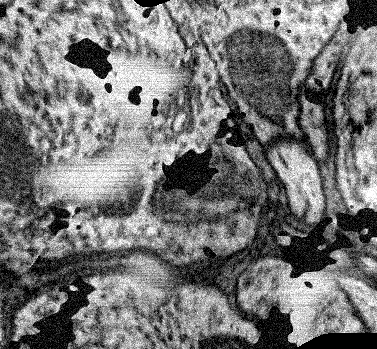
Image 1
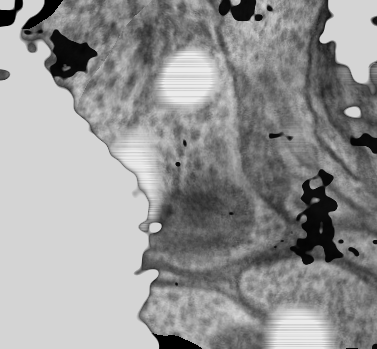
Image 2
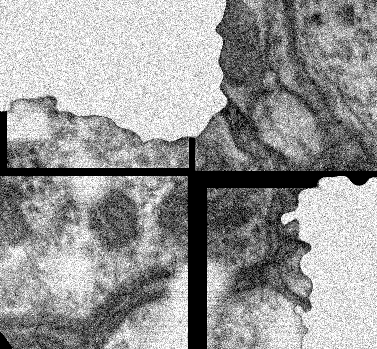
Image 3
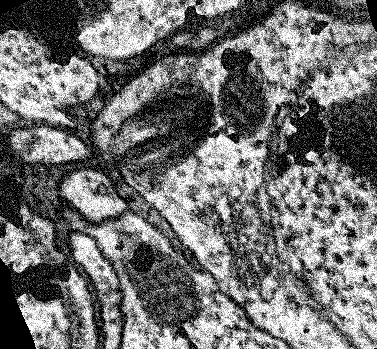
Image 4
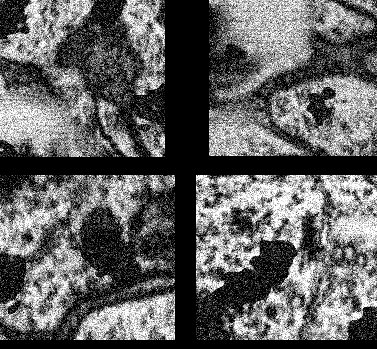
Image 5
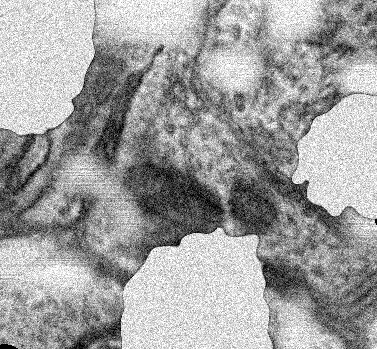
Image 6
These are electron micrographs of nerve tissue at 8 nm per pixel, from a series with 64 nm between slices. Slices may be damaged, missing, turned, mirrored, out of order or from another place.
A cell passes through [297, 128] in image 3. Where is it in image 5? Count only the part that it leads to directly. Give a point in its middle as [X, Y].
[329, 17]

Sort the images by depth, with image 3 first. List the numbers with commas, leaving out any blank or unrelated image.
3, 1, 4, 6, 2, 5

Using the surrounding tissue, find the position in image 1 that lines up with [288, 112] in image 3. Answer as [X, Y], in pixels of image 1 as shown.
[296, 151]

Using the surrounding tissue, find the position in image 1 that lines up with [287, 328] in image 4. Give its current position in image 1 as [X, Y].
[164, 28]

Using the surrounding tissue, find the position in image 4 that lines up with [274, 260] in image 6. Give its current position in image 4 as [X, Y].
[244, 33]

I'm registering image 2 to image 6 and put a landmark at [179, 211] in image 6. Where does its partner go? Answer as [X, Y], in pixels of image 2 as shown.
[188, 211]

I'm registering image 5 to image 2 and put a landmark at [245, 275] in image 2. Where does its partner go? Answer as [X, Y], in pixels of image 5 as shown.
[274, 97]

